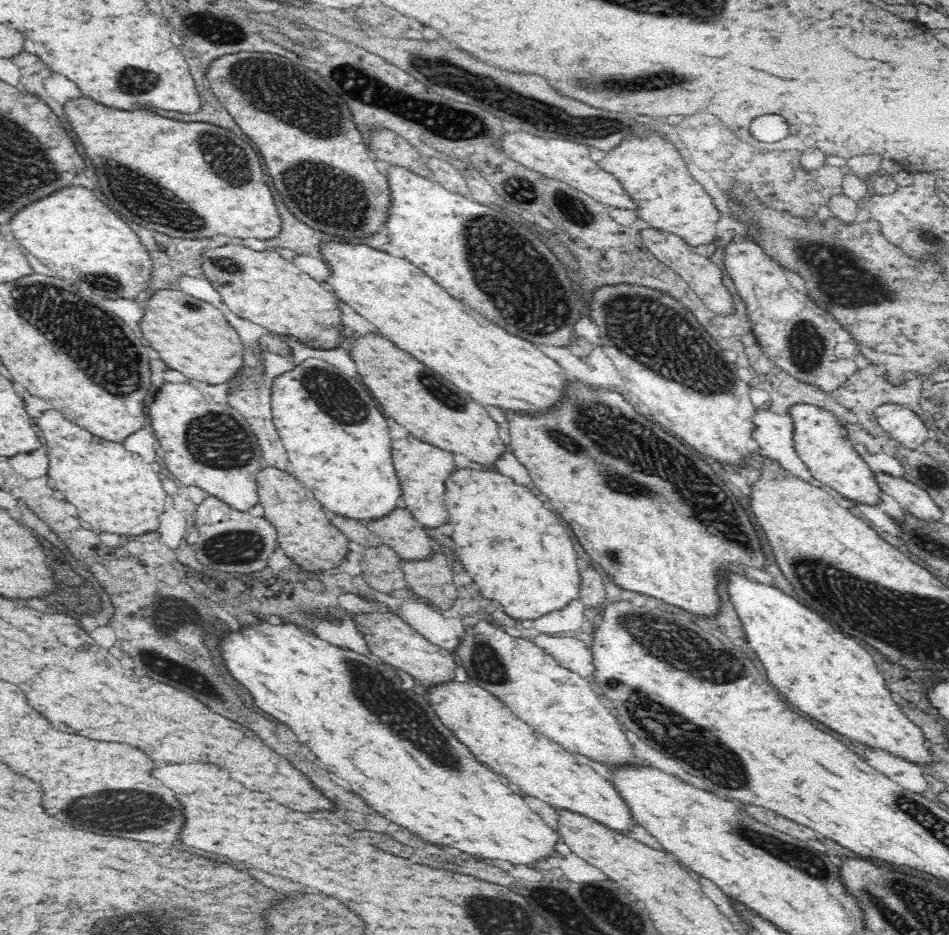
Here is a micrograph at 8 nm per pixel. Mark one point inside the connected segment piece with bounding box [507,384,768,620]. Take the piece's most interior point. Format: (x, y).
(670, 535)

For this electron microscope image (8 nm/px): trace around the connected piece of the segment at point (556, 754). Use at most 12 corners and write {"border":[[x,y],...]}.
{"border":[[426,690],[442,723],[521,794],[626,837],[612,780],[490,691]]}

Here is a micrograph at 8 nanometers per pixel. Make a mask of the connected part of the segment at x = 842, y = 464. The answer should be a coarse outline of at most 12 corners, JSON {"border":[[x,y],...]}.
{"border":[[792,406],[796,452],[851,504],[884,493],[831,411]]}

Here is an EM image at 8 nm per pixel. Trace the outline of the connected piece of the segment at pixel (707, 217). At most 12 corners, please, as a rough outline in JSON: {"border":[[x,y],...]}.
{"border":[[660,136],[624,140],[597,165],[647,228],[694,248],[718,210]]}

